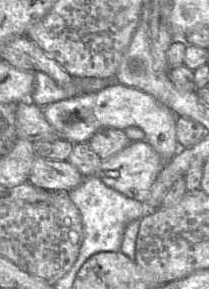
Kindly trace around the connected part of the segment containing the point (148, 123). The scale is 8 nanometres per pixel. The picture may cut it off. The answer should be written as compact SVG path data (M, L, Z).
M119 82L101 91L78 94L42 108L45 118L60 137L74 144L87 143L100 129L126 130L136 126L144 131L145 141L161 156L165 165L176 156L179 150L176 131L177 116L151 94Z

